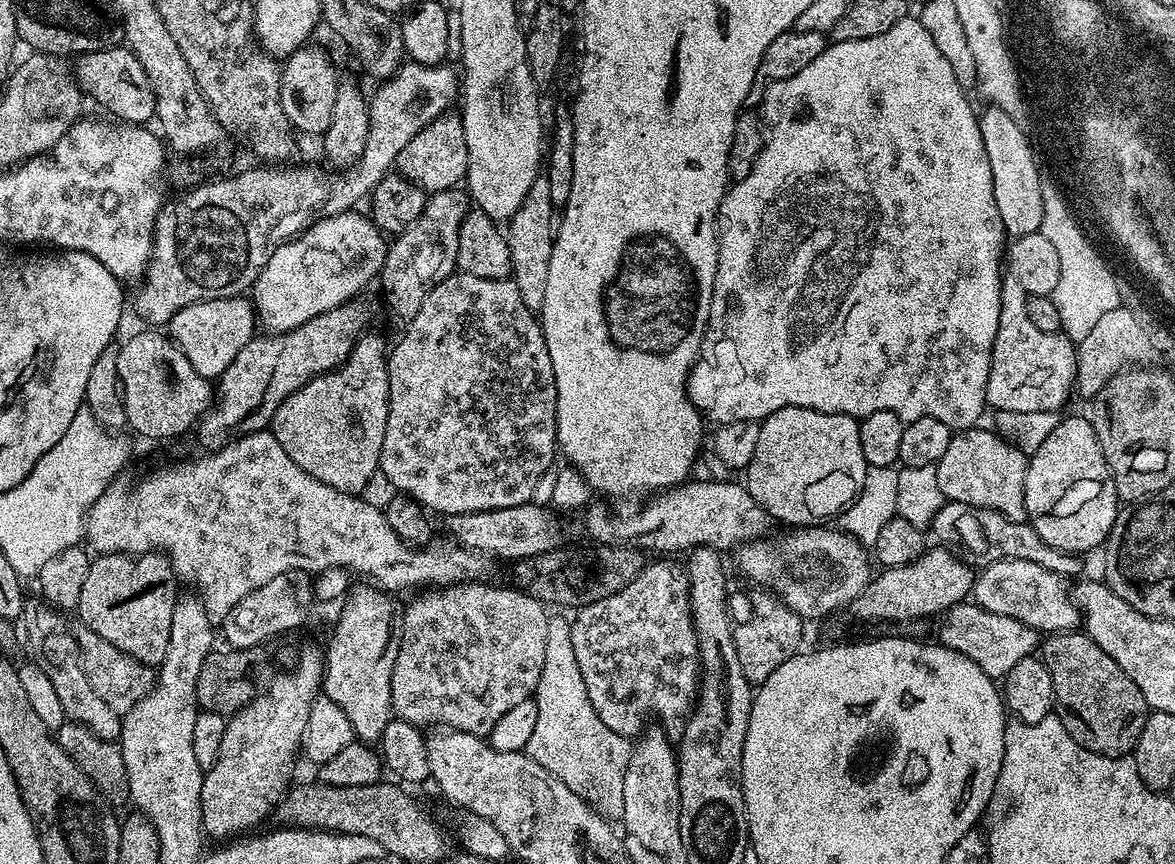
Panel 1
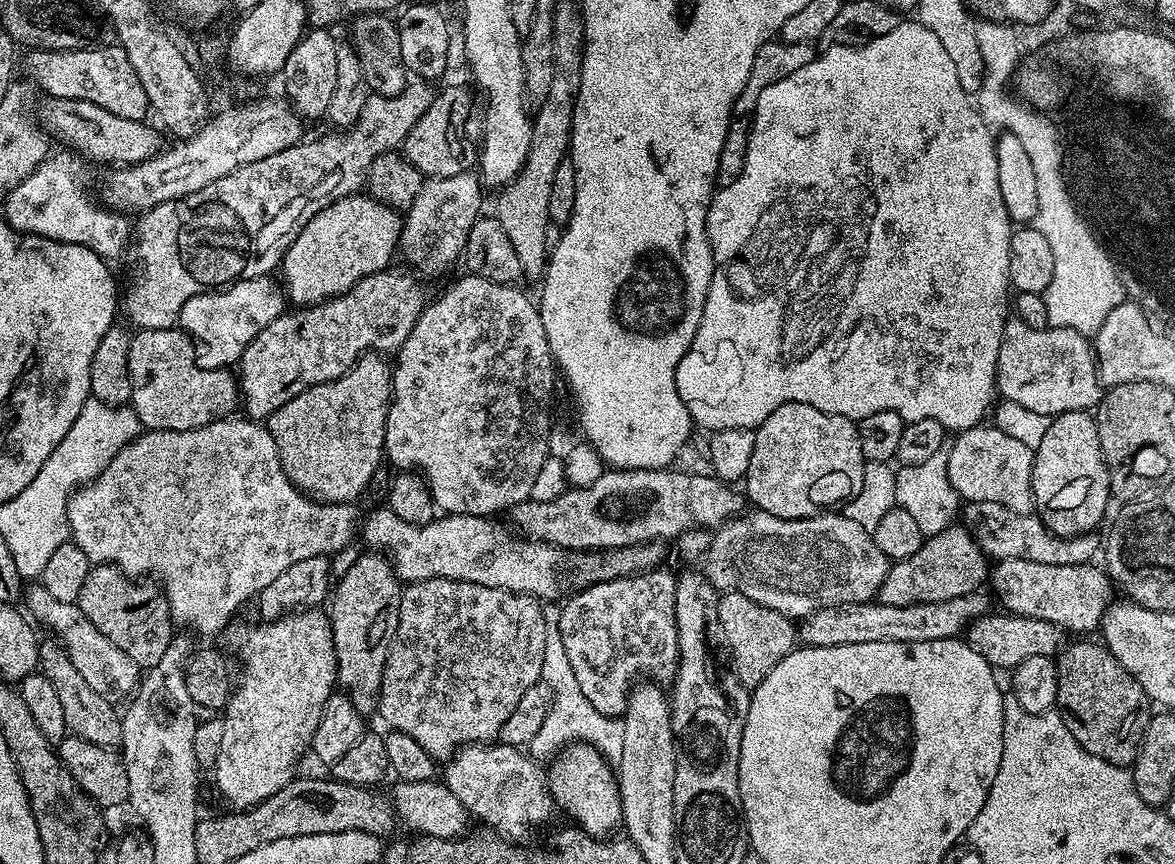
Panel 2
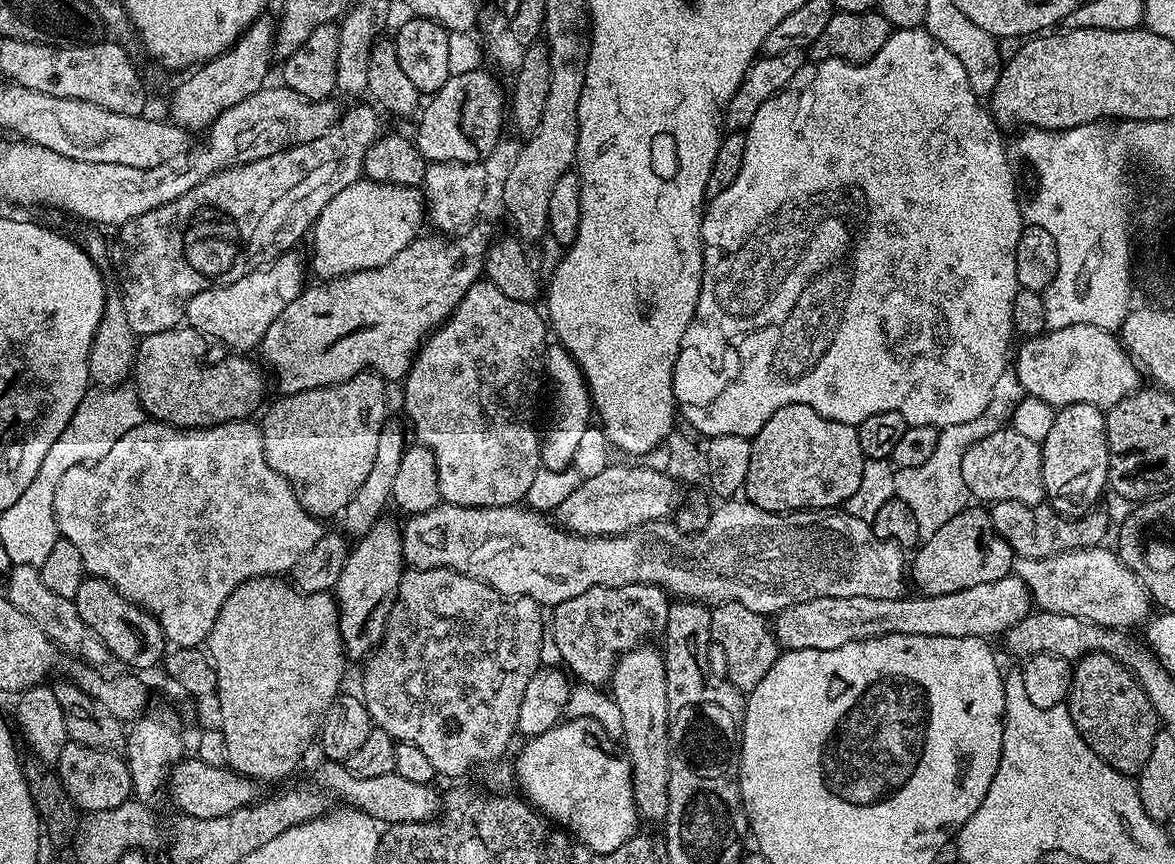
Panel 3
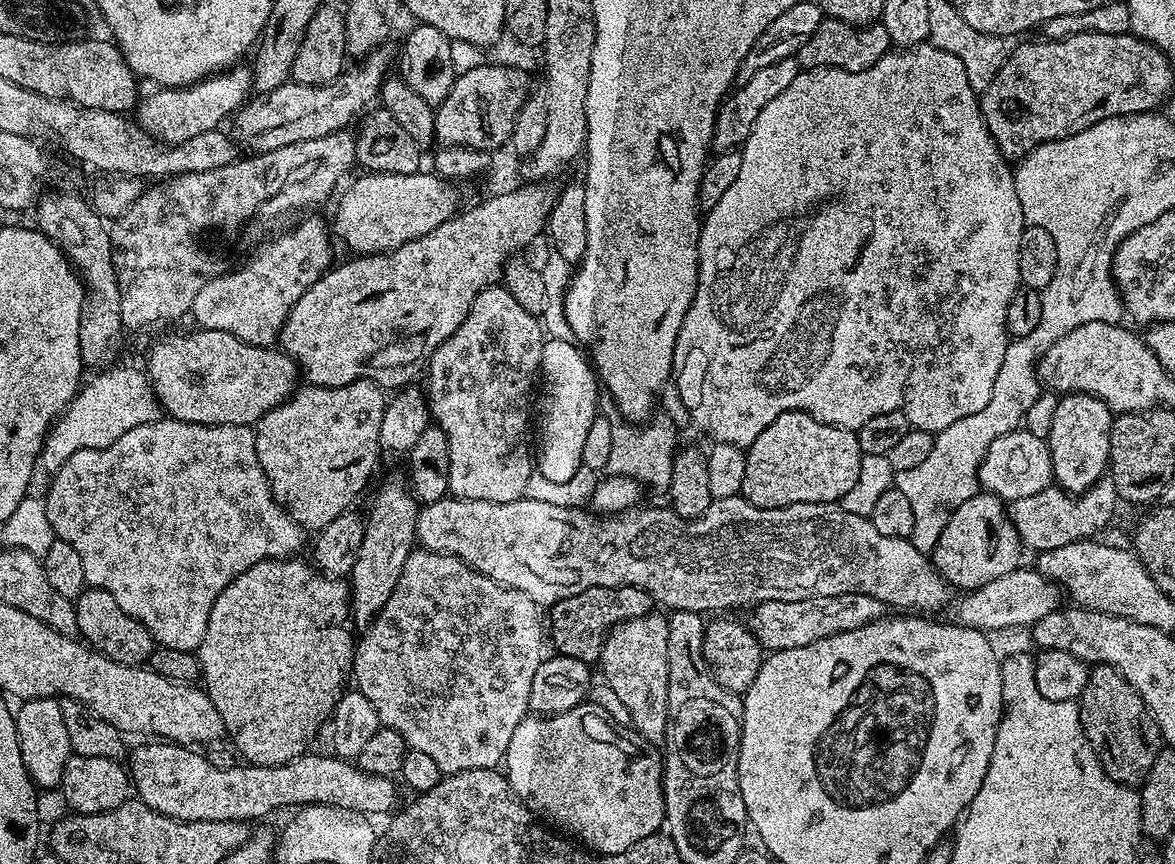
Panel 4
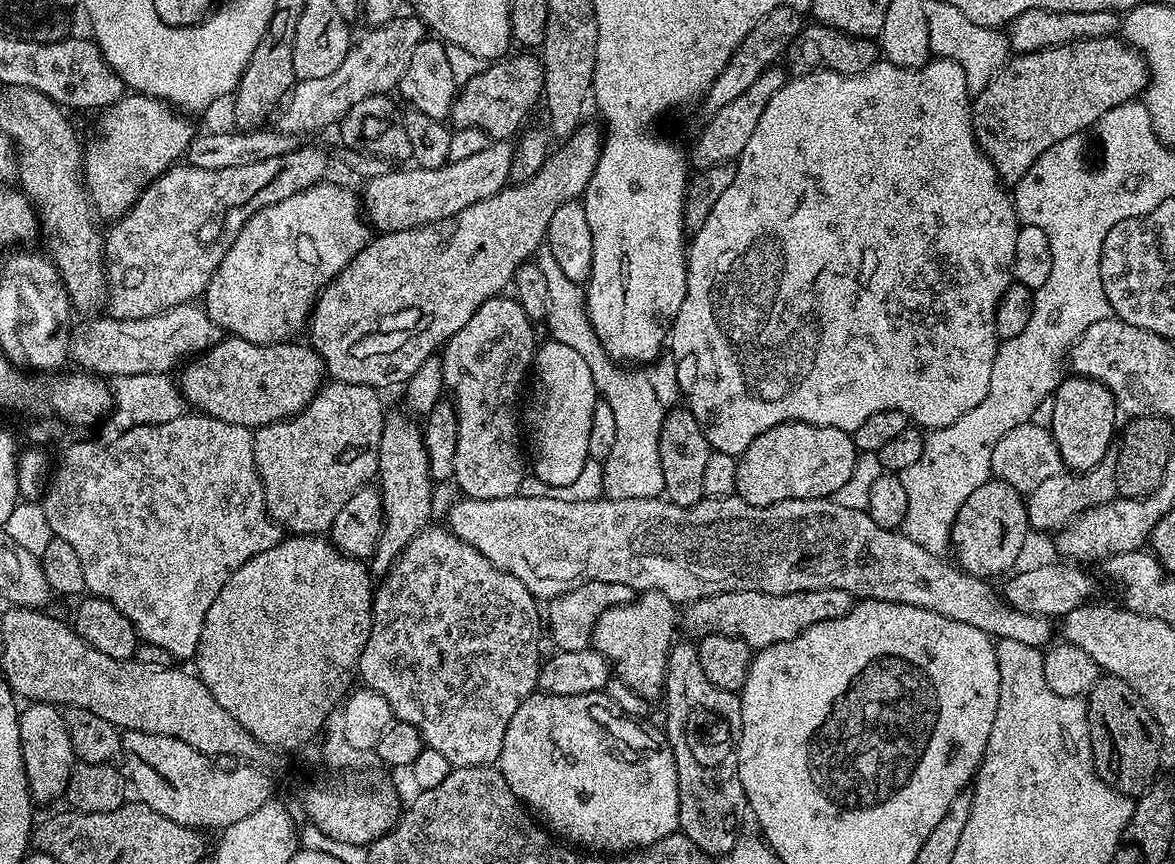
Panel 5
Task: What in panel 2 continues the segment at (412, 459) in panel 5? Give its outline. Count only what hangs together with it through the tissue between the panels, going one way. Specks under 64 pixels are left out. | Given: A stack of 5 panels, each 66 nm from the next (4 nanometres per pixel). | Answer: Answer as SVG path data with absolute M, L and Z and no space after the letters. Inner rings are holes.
M368 550L360 555L354 566L350 566L350 570L346 570L346 574L342 574L340 580L335 581L330 592L336 679L341 689L349 688L344 690L351 693L352 704L361 714L375 713L378 708L376 695L390 654L392 635L398 626L401 591L401 581L388 557L379 551Z

